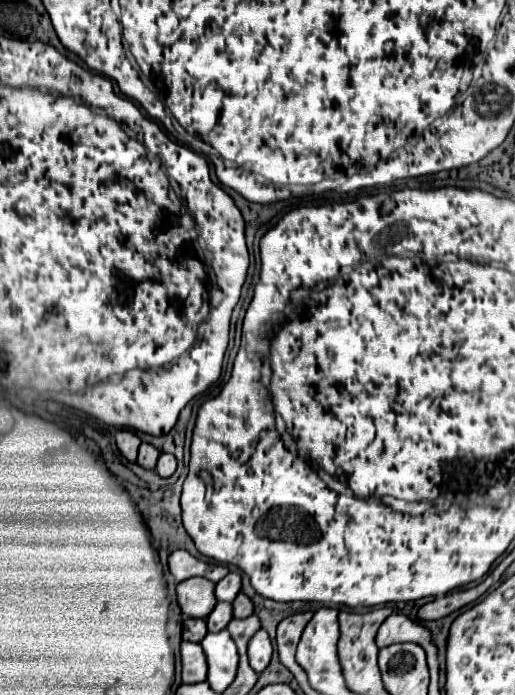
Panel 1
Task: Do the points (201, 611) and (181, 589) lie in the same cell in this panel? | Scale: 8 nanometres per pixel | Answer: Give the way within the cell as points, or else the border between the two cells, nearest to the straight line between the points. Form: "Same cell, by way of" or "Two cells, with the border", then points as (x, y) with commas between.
Same cell, by way of (196, 597)

